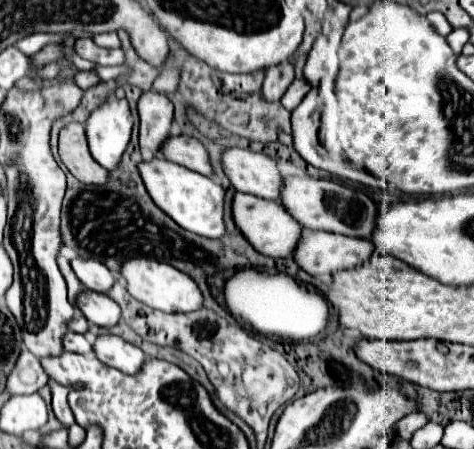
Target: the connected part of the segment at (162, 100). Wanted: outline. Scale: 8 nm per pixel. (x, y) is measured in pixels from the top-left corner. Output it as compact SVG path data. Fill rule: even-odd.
M143 92L137 104L139 110L139 142L143 150L149 150L153 158L161 158L161 150L171 136L173 122L173 104L165 94L159 92Z

